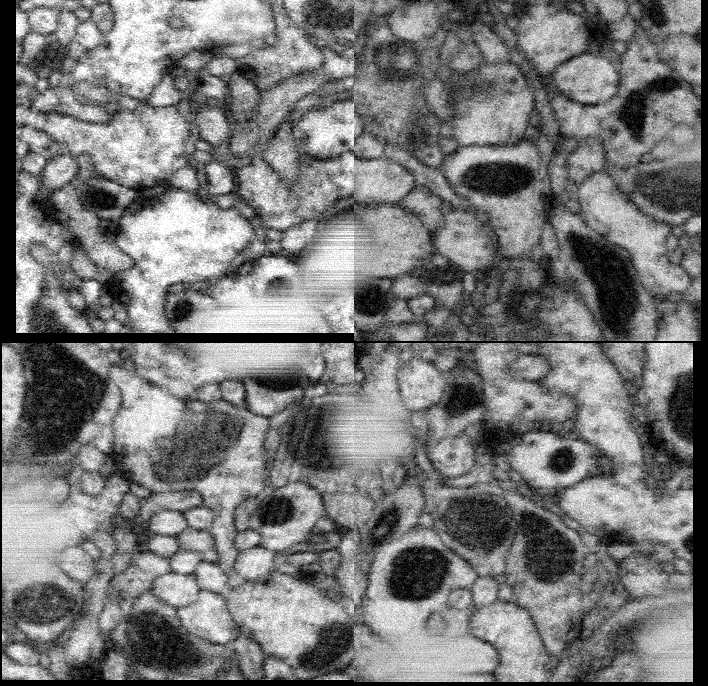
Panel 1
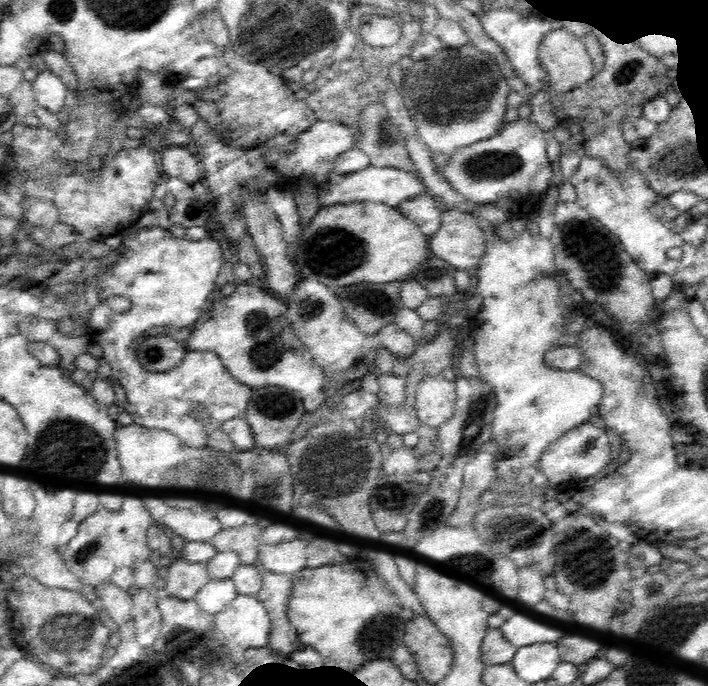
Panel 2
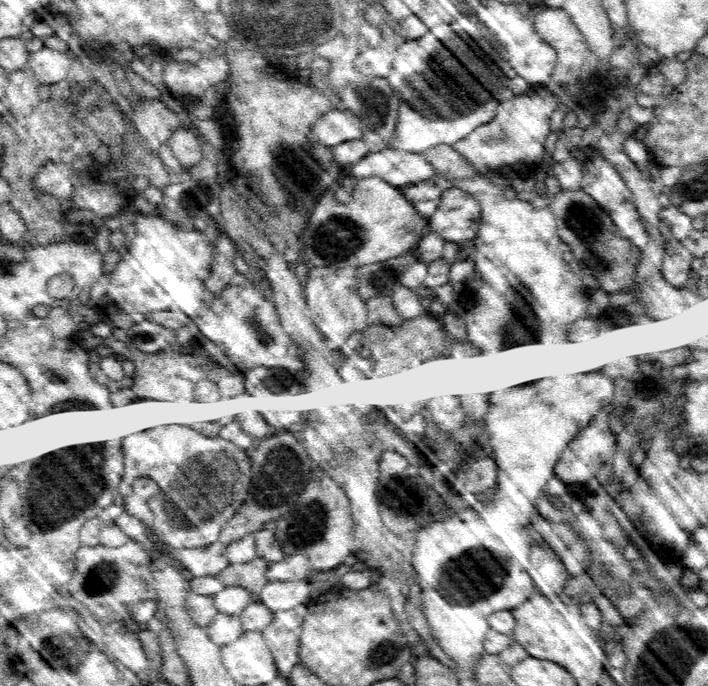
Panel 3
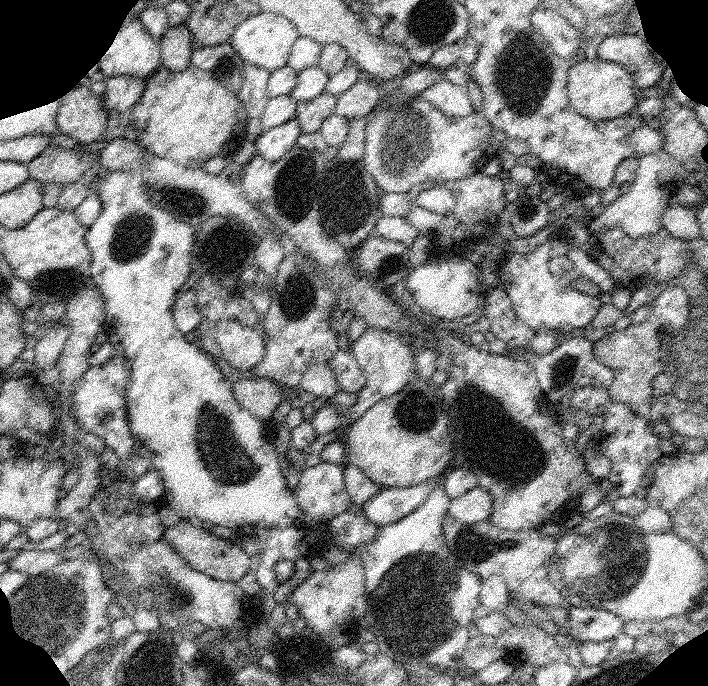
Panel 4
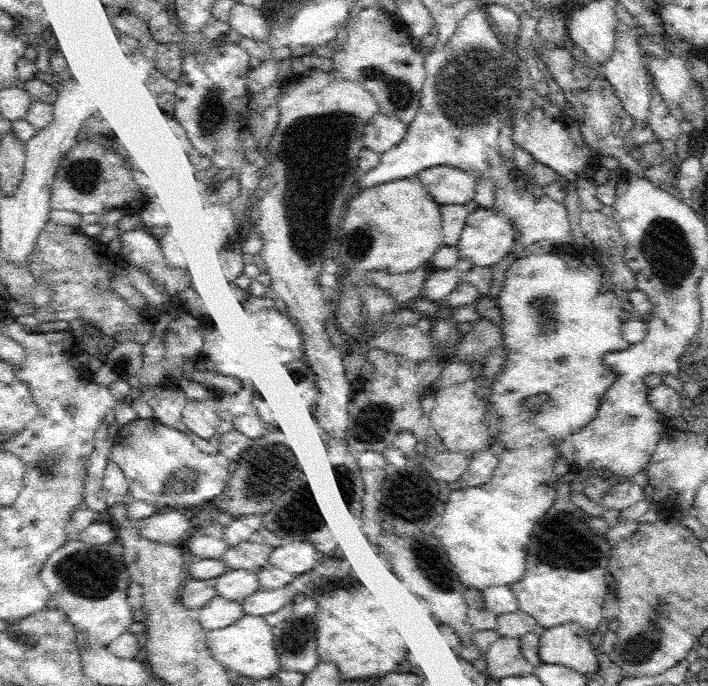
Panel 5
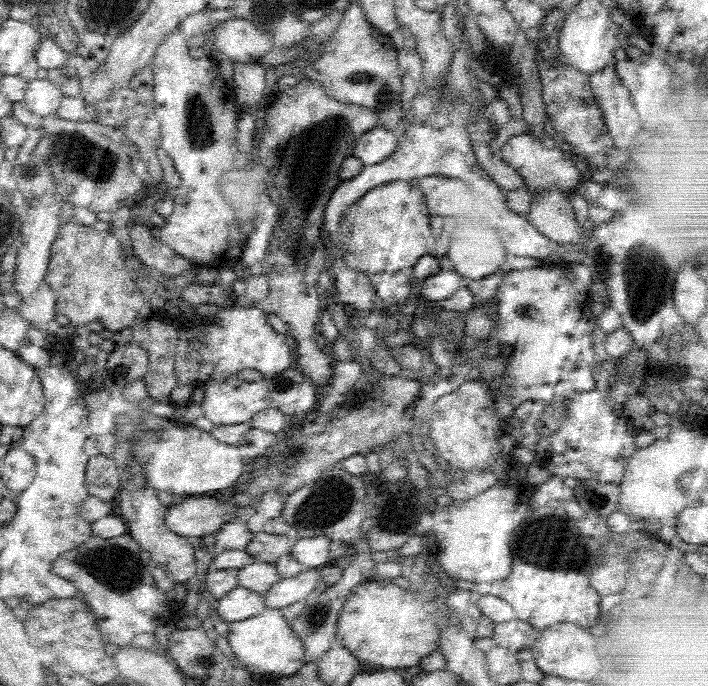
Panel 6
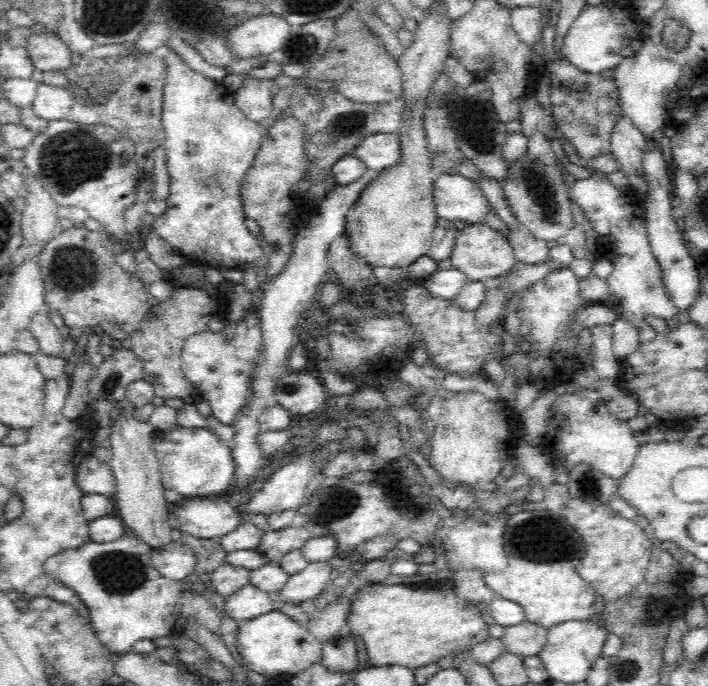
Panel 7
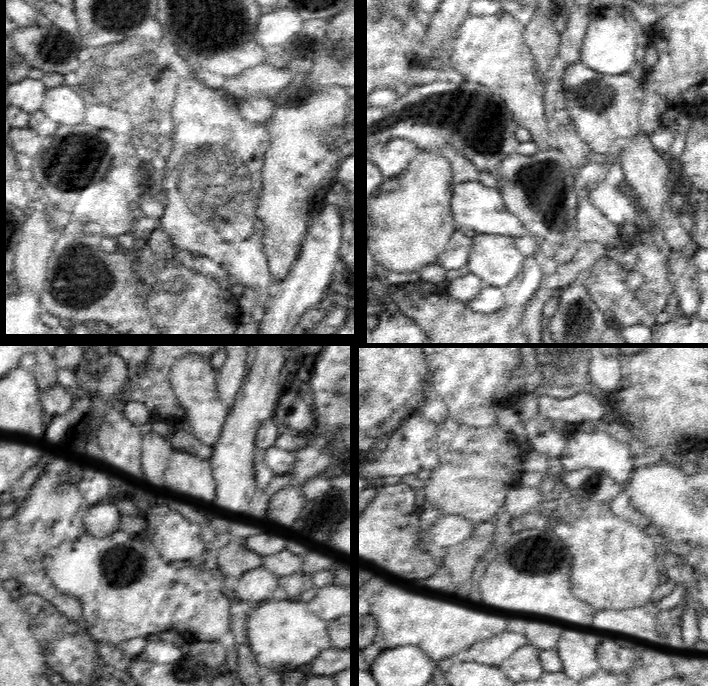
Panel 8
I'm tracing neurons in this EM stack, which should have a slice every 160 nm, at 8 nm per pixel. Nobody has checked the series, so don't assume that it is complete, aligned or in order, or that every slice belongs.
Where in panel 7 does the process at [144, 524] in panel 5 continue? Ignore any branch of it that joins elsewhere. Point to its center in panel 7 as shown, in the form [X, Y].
[210, 518]

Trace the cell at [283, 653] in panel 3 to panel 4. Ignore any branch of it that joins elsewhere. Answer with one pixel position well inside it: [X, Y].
[252, 94]

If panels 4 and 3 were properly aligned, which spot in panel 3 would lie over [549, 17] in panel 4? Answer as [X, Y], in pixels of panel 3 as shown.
[10, 511]

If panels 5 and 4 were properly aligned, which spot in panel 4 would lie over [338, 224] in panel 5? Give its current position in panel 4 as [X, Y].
[443, 416]

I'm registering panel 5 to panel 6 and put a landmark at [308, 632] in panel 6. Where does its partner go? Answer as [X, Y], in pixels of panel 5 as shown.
[298, 637]

